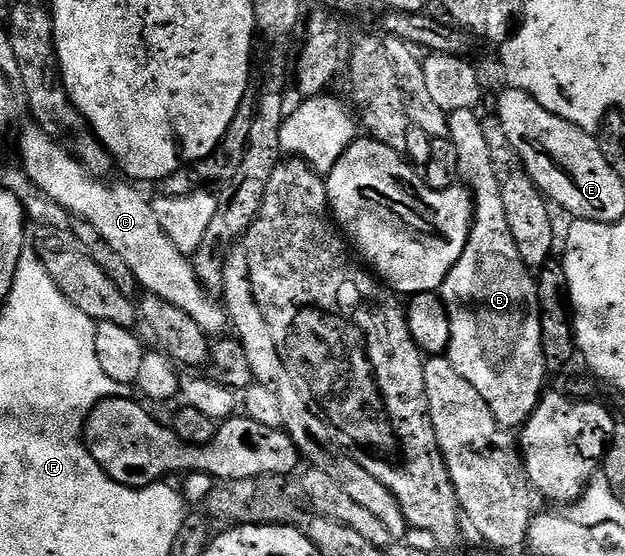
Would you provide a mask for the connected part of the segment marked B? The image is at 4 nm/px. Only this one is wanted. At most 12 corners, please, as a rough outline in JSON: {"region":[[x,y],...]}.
{"region":[[475,109],[449,112],[474,196],[440,288],[450,363],[501,427],[547,386],[538,285]]}

